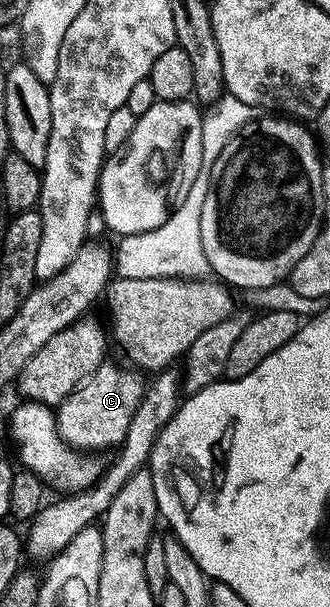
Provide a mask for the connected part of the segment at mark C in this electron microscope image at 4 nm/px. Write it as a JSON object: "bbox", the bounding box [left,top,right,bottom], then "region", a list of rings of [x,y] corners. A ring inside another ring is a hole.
{"bbox":[56,361,147,453],"region":[[[107,361],[96,369],[96,373],[89,375],[67,399],[56,408],[57,426],[59,437],[71,447],[77,448],[82,453],[103,453],[111,447],[117,448],[126,440],[128,425],[132,425],[132,417],[146,392],[147,380],[141,370],[133,366],[117,367],[113,361]]]}

